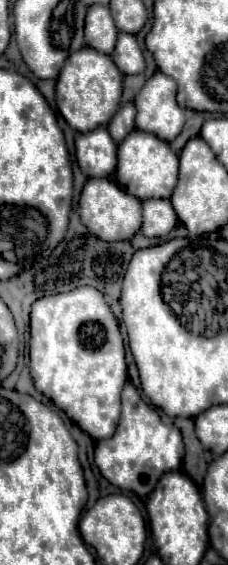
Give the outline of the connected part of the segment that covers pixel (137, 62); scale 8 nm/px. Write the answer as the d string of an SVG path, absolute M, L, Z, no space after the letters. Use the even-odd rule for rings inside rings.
M126 33L118 35L118 43L112 53L112 59L124 75L136 75L146 69L142 49L138 47L134 35L126 35Z

